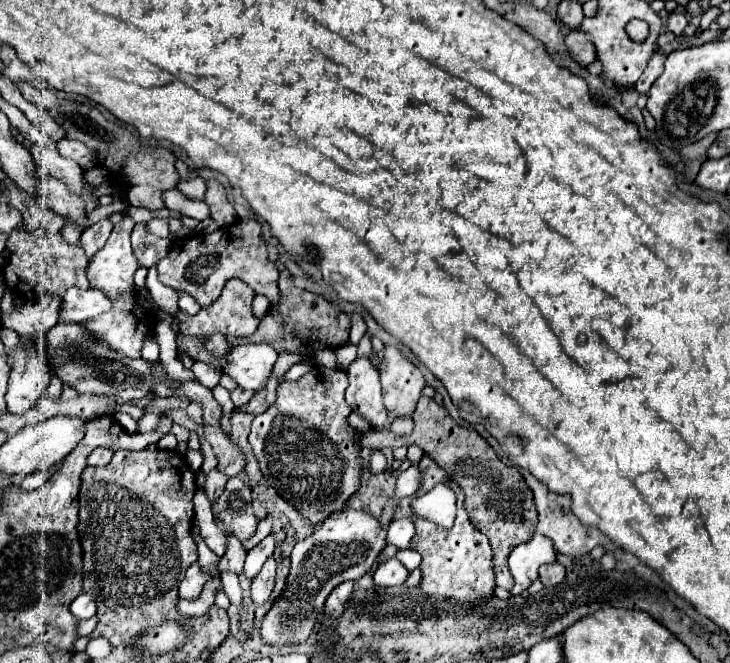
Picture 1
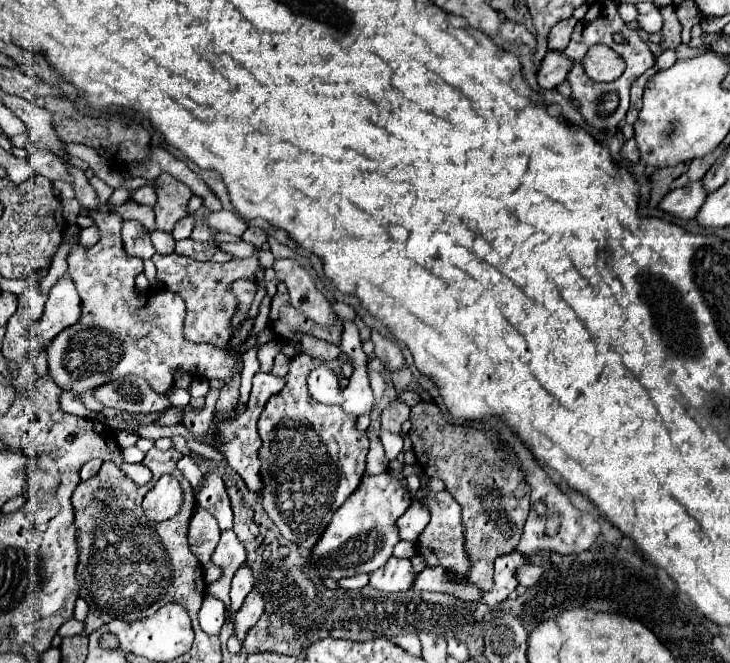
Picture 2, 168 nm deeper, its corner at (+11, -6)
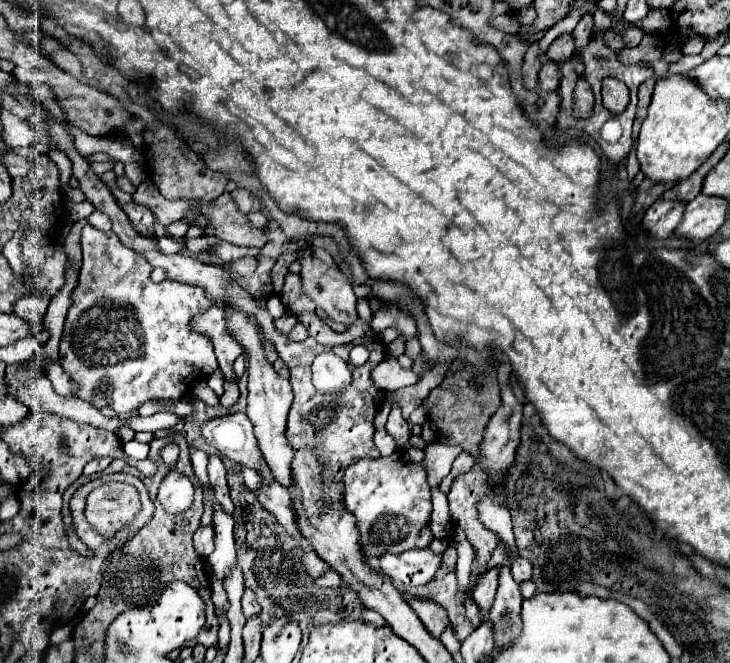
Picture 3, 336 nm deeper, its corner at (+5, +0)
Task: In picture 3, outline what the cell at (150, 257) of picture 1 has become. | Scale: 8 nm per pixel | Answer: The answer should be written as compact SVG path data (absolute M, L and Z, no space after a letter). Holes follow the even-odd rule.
M125 203L121 205L123 211L127 213L127 217L131 219L133 227L143 235L143 237L155 237L153 235L153 225L155 225L155 215L151 209L137 205L137 203Z

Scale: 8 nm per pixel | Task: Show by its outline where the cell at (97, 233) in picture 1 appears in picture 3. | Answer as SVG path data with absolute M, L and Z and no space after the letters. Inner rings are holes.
M93 211L89 217L87 217L87 221L95 227L95 229L99 229L99 231L109 231L111 229L111 221L109 221L109 217L105 215L105 213L101 213L101 211Z

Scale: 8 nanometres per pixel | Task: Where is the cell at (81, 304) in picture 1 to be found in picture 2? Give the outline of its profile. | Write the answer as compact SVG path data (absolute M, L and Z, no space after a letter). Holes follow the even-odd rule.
M63 275L51 287L45 313L33 325L33 331L29 331L27 339L33 339L33 343L47 347L57 333L61 333L65 327L75 325L79 317L81 317L81 299L69 275Z

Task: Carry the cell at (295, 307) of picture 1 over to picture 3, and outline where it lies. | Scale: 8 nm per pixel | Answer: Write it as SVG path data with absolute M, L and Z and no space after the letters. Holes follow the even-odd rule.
M287 273L285 287L283 287L283 293L281 293L281 301L287 307L287 311L291 311L293 315L299 315L303 311L311 311L311 313L317 313L323 321L327 319L327 315L315 303L299 301L299 299L301 299L301 277L293 275L293 273Z

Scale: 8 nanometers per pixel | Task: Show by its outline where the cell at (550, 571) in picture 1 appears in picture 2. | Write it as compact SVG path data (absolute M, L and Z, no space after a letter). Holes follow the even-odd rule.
M525 563L515 571L515 579L519 581L519 585L525 585L525 587L535 585L541 579L541 575L543 575L543 569L531 563Z

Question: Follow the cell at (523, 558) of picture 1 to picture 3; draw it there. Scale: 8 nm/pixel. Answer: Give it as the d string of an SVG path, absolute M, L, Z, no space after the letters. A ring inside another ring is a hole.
M493 567L481 575L481 579L477 581L477 585L473 589L473 599L481 607L481 611L491 609L491 605L495 601L497 587L499 587L499 569Z

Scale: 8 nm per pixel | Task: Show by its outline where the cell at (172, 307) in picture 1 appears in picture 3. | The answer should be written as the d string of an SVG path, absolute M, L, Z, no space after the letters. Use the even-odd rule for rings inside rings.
M171 237L159 239L159 251L161 253L177 253L177 251L181 251L181 247L183 247L183 243L179 243L179 241L171 239Z

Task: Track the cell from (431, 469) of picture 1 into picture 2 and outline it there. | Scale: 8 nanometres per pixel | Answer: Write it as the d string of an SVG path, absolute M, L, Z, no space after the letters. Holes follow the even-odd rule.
M445 489L441 493L427 491L427 497L423 499L423 505L431 509L431 521L425 527L425 531L419 537L419 553L429 553L425 559L429 565L443 565L451 573L465 577L469 571L469 559L465 553L465 537L463 537L463 527L461 527L461 507L455 503L451 493Z

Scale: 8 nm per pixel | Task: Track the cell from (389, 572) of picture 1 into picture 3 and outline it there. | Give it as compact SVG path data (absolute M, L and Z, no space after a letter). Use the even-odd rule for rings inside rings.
M411 549L399 555L387 553L381 557L381 569L395 583L409 587L421 587L431 581L441 567L441 555L431 553L429 549Z

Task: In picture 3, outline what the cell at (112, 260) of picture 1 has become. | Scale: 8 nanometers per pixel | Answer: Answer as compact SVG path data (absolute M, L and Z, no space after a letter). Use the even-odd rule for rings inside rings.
M85 225L81 231L81 249L83 267L79 271L79 283L71 293L73 303L67 313L59 345L59 363L77 383L75 395L79 399L91 401L97 409L111 407L115 413L125 415L137 411L137 407L147 399L179 399L179 393L189 393L191 385L199 377L207 377L219 369L211 341L203 335L191 333L189 329L193 309L203 309L205 301L209 301L203 289L169 279L167 283L153 283L149 277L153 267L141 253L125 247L115 233L99 233L91 225ZM95 305L113 305L117 311L91 311Z

